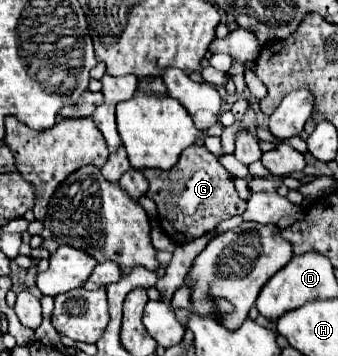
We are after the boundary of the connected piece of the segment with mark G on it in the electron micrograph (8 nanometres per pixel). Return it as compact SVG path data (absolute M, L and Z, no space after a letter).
M191 145L181 155L179 163L169 171L145 169L145 179L149 181L147 197L155 201L163 231L181 245L205 235L221 221L241 215L245 211L245 201L237 195L233 187L233 177L225 171L219 159L205 147Z

